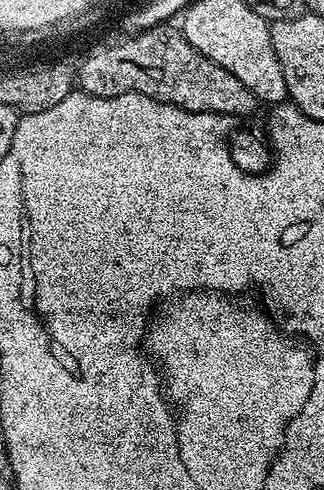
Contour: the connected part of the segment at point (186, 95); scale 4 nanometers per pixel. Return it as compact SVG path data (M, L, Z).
M172 26L146 29L120 43L113 42L106 53L84 58L83 82L88 95L117 96L133 92L149 96L163 104L173 104L187 112L213 112L229 118L250 115L258 107L256 95L246 90L246 86L242 86L242 82L238 82L238 78L234 78L230 70L222 70L222 66L210 62L210 58L198 54L198 50L194 50L194 46L186 42L183 31L179 27L170 27Z

